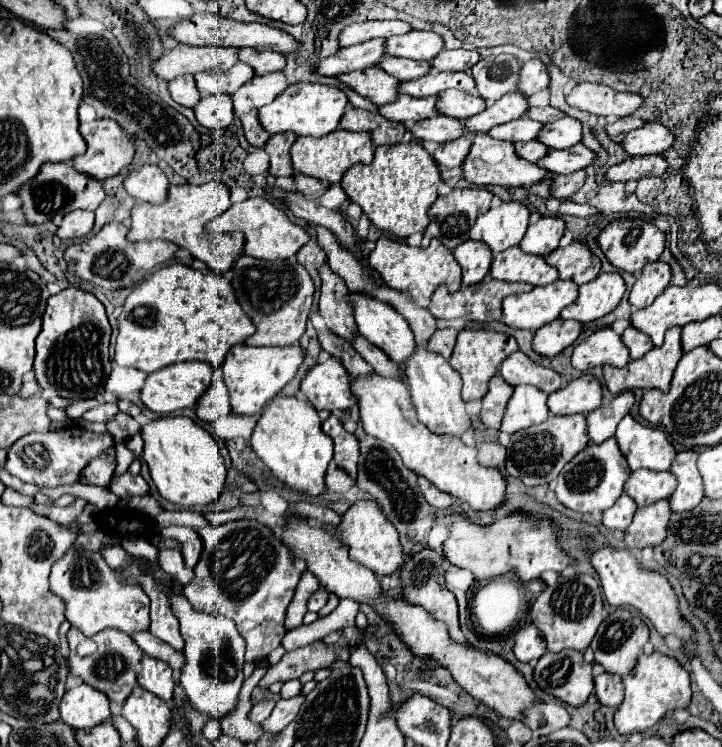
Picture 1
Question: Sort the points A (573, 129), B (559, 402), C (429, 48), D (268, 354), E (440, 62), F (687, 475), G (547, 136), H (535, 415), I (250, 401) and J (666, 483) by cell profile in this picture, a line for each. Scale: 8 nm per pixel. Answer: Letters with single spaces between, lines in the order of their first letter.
A G
B
C
D I
E
F
H
J

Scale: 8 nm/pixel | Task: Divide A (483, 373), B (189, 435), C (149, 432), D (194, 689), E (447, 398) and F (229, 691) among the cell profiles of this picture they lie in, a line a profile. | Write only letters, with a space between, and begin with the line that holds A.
A
B C
D F
E

